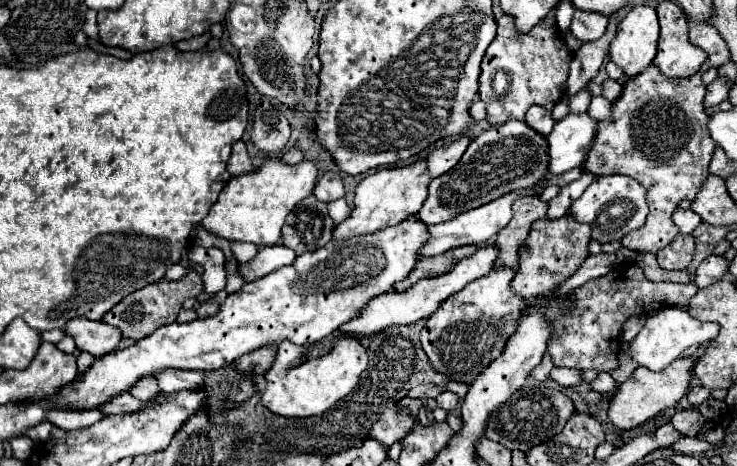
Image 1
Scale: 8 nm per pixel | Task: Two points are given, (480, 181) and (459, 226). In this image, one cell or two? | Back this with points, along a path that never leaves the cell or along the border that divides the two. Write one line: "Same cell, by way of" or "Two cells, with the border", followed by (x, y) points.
Two cells, with the border (429, 226), (450, 221), (450, 219), (457, 217), (460, 213), (486, 205), (486, 203), (498, 200), (508, 193), (519, 192), (540, 184)

